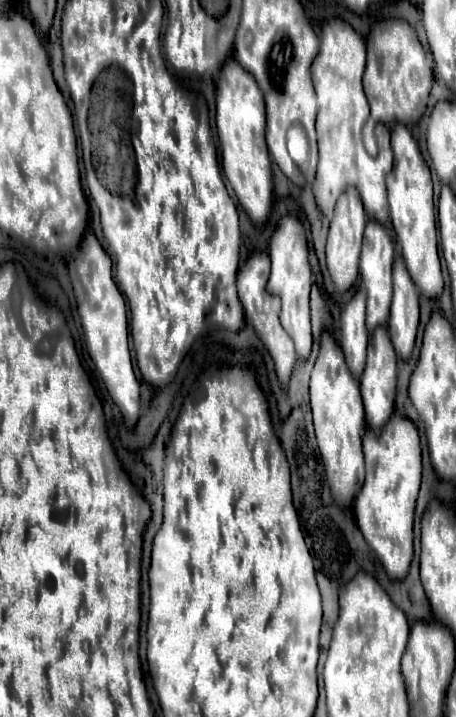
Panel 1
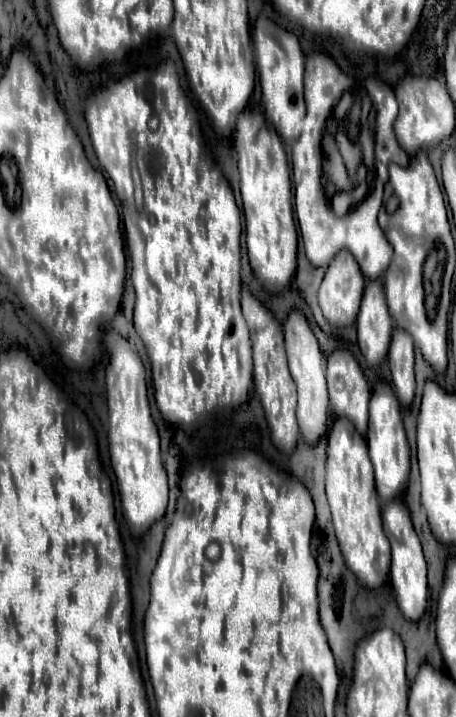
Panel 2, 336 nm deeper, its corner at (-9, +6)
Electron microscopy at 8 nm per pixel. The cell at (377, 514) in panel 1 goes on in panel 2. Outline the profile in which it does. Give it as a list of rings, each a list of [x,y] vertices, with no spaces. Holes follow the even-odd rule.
[[[401,499],[397,503],[383,505],[383,531],[391,543],[391,589],[395,595],[395,603],[403,617],[417,621],[423,617],[427,607],[427,565],[421,551],[419,537],[413,529],[409,511]]]

